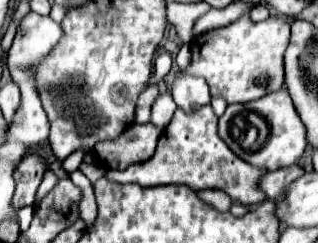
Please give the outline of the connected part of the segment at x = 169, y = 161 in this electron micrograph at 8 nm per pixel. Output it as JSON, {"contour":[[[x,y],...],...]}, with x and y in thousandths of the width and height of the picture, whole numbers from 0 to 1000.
{"contour":[[[635,440],[597,473],[553,457],[535,514],[509,539],[497,613],[478,654],[440,679],[409,679],[390,704],[340,704],[333,728],[371,753],[440,753],[459,770],[478,761],[585,761],[610,786],[629,778],[692,778],[761,844],[799,844],[836,827],[836,802],[818,786],[818,737],[836,720],[836,695],[799,687],[736,638],[717,597],[686,564],[686,481],[667,440]]]}

